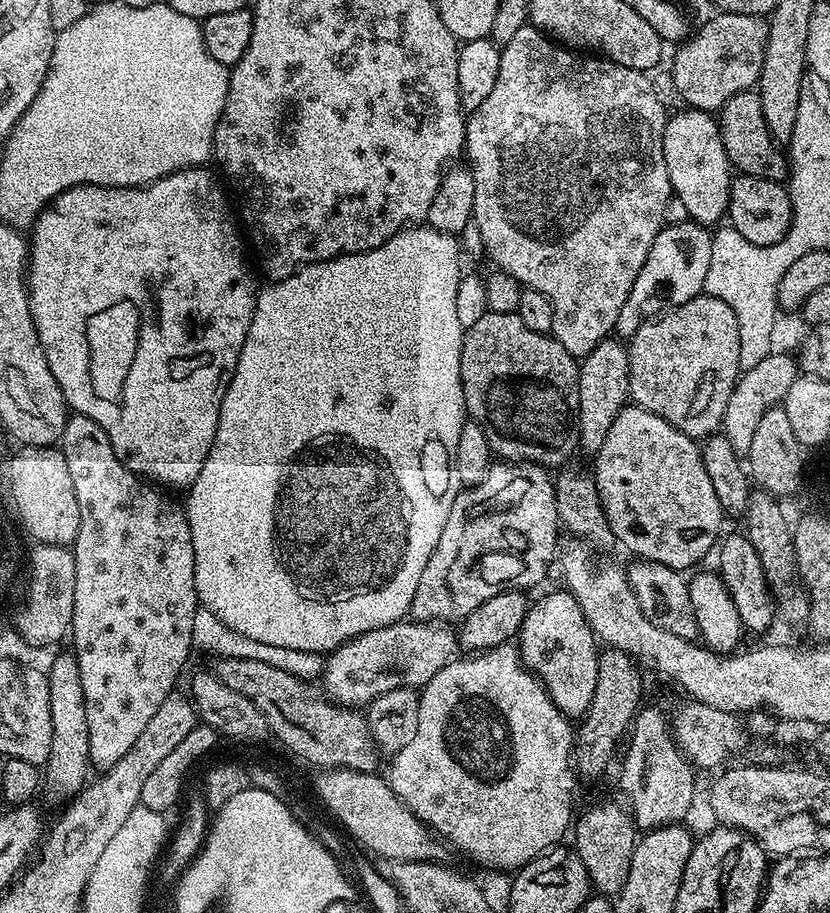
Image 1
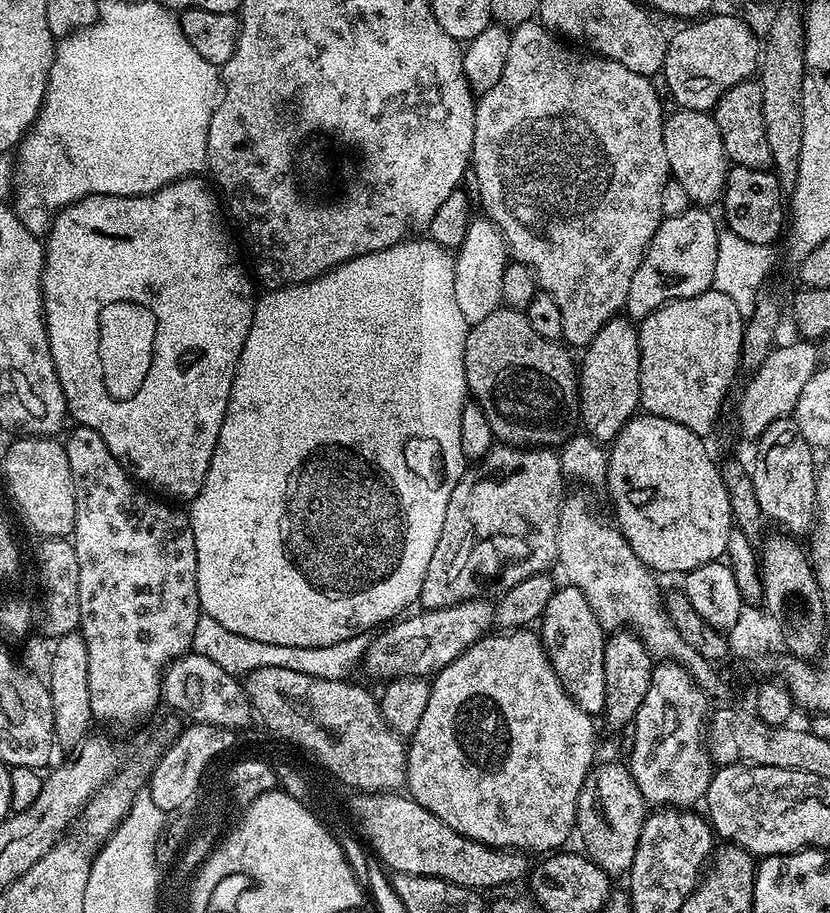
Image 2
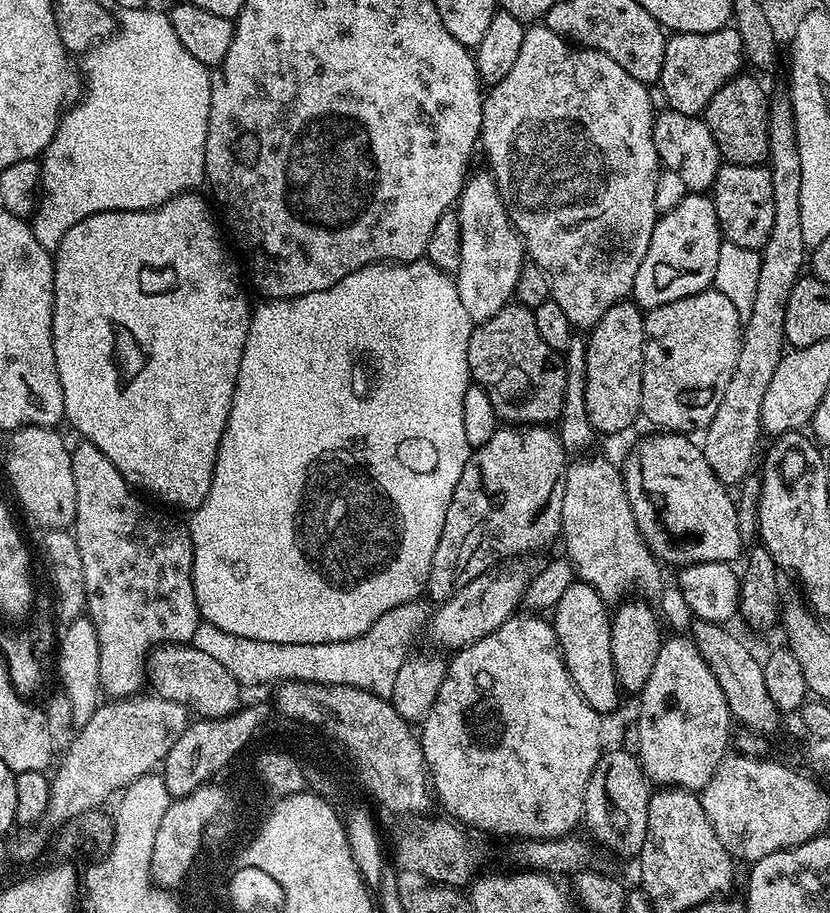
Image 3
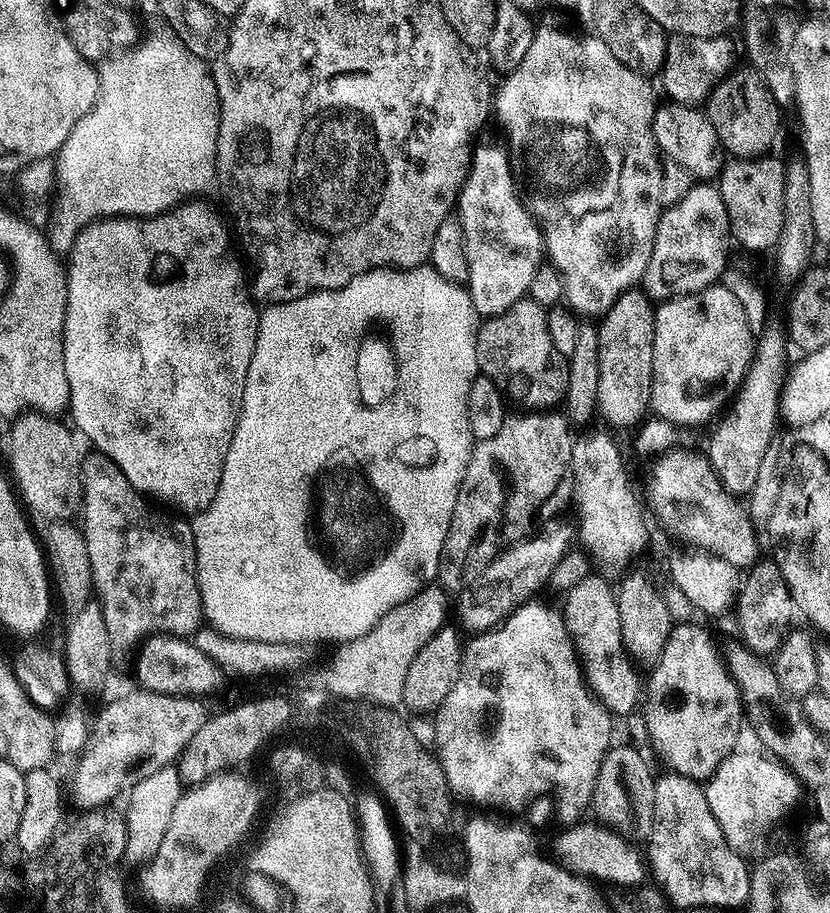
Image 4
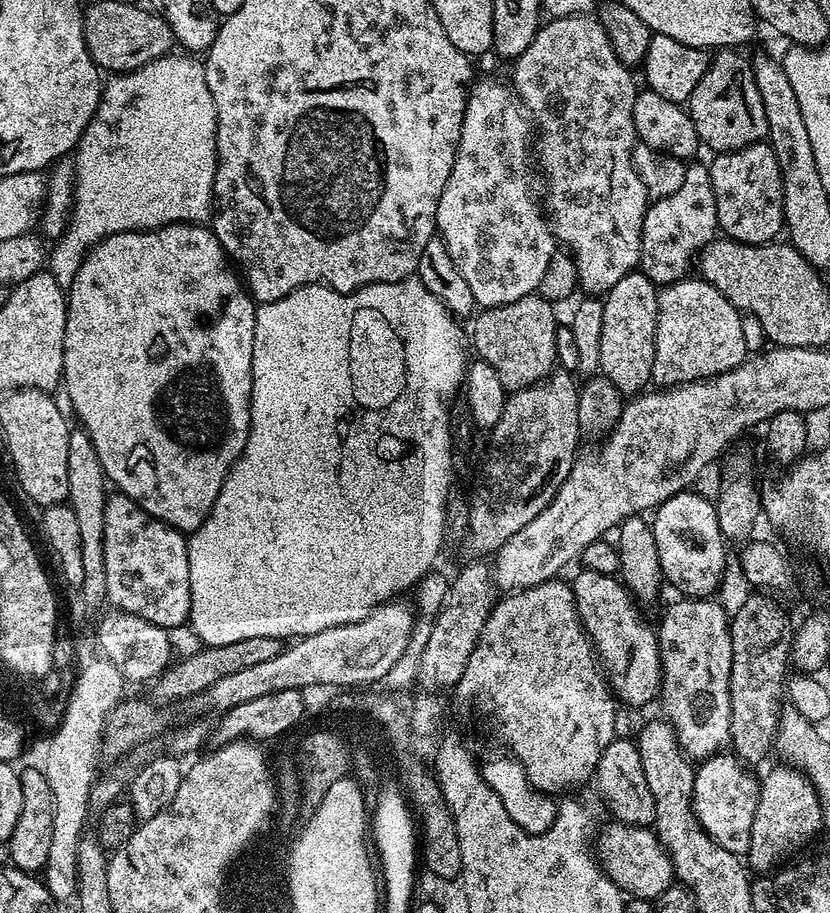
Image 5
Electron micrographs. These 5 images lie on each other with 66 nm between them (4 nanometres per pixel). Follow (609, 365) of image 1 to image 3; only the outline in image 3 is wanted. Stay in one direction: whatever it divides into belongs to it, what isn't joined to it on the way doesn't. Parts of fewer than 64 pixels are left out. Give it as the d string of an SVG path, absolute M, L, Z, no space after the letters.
M631 299L619 300L590 330L586 347L586 414L597 433L624 432L642 413L645 313Z

